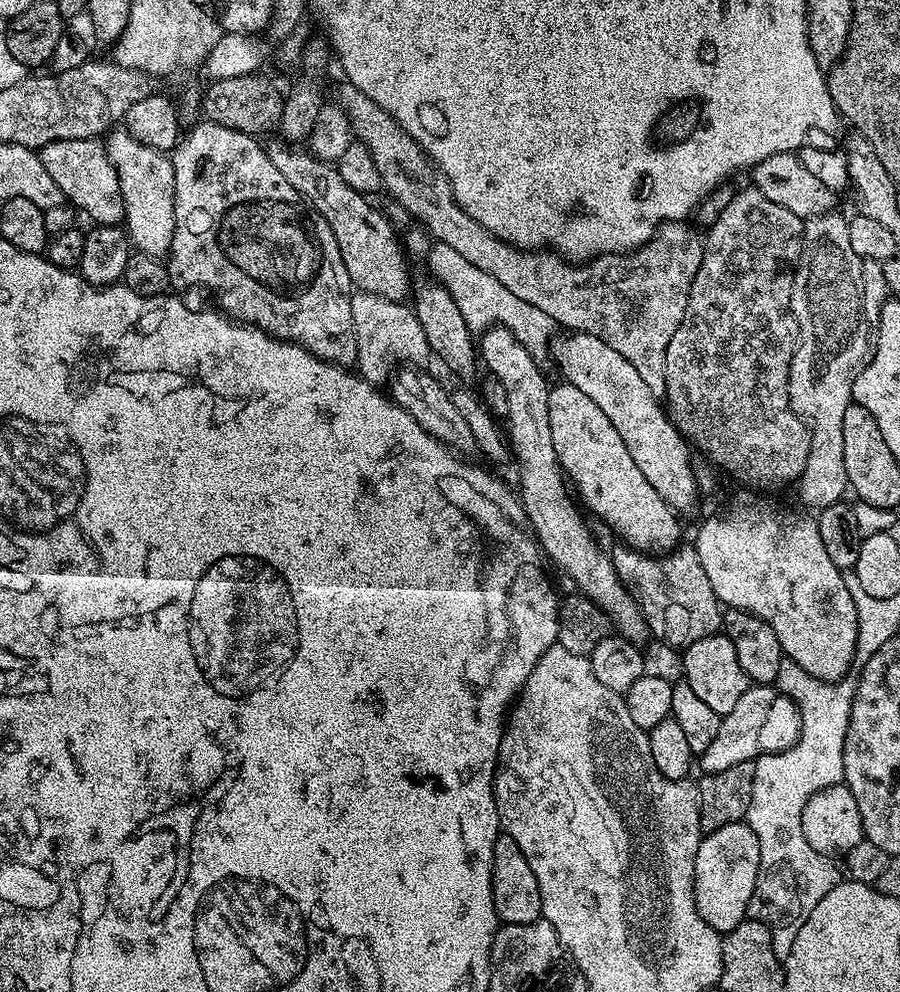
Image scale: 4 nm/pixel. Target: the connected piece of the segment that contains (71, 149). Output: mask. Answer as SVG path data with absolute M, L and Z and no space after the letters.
M99 139L55 140L39 149L39 154L42 166L46 166L46 172L50 174L50 178L58 182L58 190L62 190L65 201L70 202L73 209L81 213L84 211L96 224L119 225L123 221L122 186L108 157L108 149Z

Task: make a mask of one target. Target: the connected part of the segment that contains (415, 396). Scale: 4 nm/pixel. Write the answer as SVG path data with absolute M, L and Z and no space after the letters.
M416 366L401 367L390 380L392 399L402 406L402 410L406 410L406 414L410 414L410 418L414 418L414 422L418 422L418 426L422 426L422 430L444 443L444 447L451 448L464 458L475 457L478 451L469 423L462 418L458 407L454 406L449 389L444 389L430 373L424 371L428 370Z

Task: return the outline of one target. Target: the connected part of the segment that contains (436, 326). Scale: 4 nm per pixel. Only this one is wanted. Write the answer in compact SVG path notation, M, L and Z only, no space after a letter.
M431 274L413 275L410 280L410 304L418 322L422 322L432 356L440 359L454 375L470 379L476 372L476 364L478 368L478 344L472 329L466 326L466 318L462 318L462 310L458 310L458 302L450 298L450 290L446 290L446 286L442 286L442 282Z

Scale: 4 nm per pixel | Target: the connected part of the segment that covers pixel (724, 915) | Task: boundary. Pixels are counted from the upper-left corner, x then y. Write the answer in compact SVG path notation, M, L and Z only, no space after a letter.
M745 821L719 827L701 839L694 866L695 908L716 932L726 934L747 917L760 861L758 838Z

